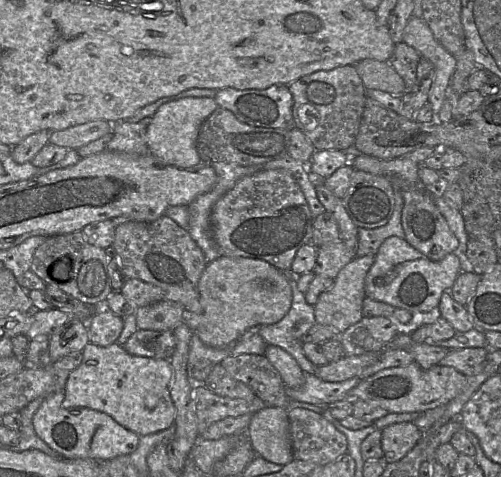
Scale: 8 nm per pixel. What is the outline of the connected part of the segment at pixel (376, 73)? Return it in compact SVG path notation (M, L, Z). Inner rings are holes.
M365 59L354 67L367 90L380 90L396 96L407 92L404 80L387 61Z

